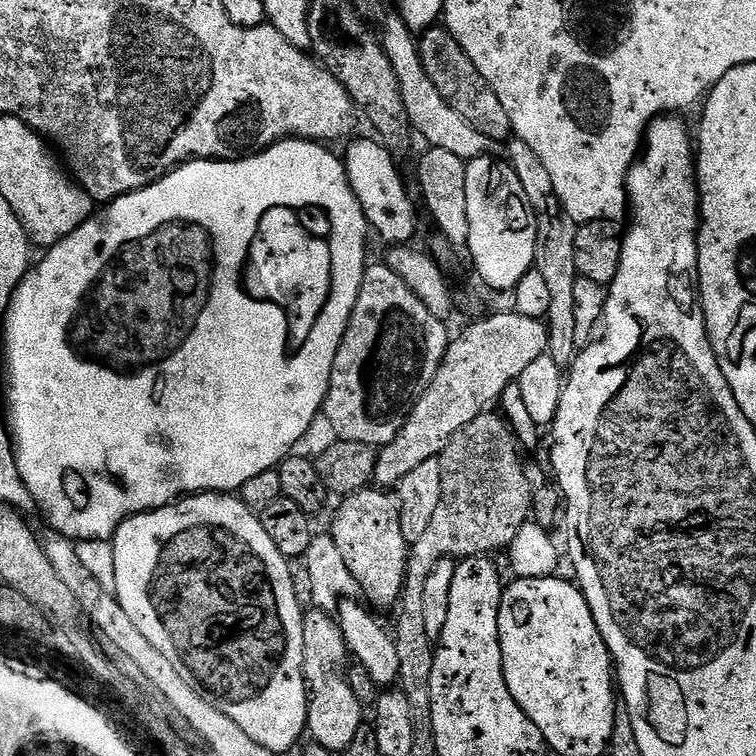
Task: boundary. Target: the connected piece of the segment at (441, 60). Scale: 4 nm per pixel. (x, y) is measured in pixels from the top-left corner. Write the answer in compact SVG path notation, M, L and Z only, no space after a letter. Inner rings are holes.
M447 27L427 28L419 37L418 47L420 60L430 82L438 86L438 94L442 94L442 98L446 98L446 102L450 102L450 106L454 106L454 110L458 110L458 114L462 114L462 118L470 122L470 126L478 129L479 133L486 134L487 138L501 142L513 139L512 123L510 114L506 114L506 106L498 102L498 94L494 94L490 82L486 82L486 78L478 74L478 66L470 62L462 46L458 46L456 39L448 33Z

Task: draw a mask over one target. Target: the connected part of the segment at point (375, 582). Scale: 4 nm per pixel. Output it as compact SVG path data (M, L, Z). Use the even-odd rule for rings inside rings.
M369 486L343 497L339 504L340 509L332 520L330 535L342 553L342 558L346 558L346 566L350 574L354 574L357 589L365 592L374 603L384 608L391 604L393 607L404 592L410 551L410 545L402 534L399 491Z

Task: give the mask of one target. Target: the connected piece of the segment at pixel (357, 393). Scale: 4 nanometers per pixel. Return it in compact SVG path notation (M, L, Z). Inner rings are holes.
M369 263L365 267L362 286L358 290L358 302L350 314L348 328L338 346L322 409L323 416L330 418L339 439L383 446L396 437L424 389L434 382L438 366L442 366L450 339L448 327L445 321L434 318L434 314L422 306L418 294L414 294L414 290L410 290L410 286L398 278L398 274L394 274L387 263Z

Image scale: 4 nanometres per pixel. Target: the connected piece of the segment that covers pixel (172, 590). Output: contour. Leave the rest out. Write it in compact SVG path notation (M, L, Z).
M206 492L203 494L193 494L185 496L176 501L175 504L168 504L165 508L156 508L153 512L143 512L137 516L131 516L128 520L123 520L118 526L116 535L112 537L112 549L114 550L114 578L116 579L116 600L122 606L122 610L126 610L126 614L134 622L134 626L138 626L138 630L144 637L152 643L161 654L168 659L173 665L174 670L178 670L178 674L182 674L182 678L190 685L198 694L202 694L202 698L206 698L219 712L226 714L226 718L230 718L230 722L238 722L238 726L242 726L242 730L246 730L246 734L250 734L250 738L254 738L254 742L258 742L258 746L266 746L266 750L270 750L274 754L280 752L288 752L300 740L300 735L305 735L308 727L308 685L304 683L304 663L302 662L302 626L304 625L305 609L300 608L300 600L296 597L296 584L292 581L292 572L290 562L278 550L278 546L274 546L274 542L270 538L270 534L266 534L266 530L262 526L259 515L250 511L244 503L232 494L217 494L215 492Z

